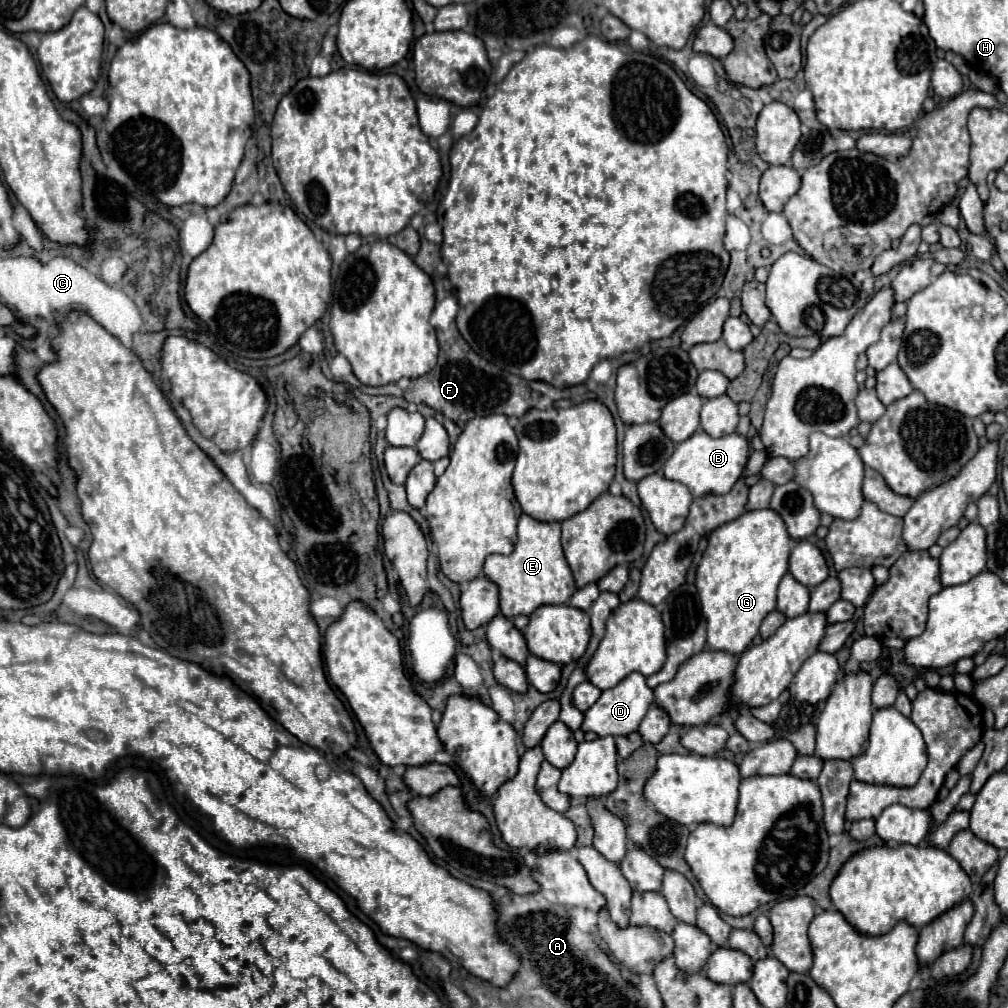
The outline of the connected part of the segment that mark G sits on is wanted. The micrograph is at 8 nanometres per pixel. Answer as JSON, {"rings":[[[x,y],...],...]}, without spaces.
{"rings":[[[748,510],[740,518],[716,528],[708,538],[708,548],[702,554],[696,572],[696,588],[700,594],[702,614],[708,620],[708,646],[712,650],[724,650],[730,654],[742,654],[752,638],[758,634],[762,618],[776,608],[776,588],[782,576],[788,572],[788,556],[792,550],[792,538],[786,534],[786,524],[774,510]]]}

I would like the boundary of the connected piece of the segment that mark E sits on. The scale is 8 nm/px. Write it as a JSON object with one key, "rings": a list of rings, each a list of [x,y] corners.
{"rings":[[[528,514],[520,516],[514,552],[508,556],[490,554],[484,564],[484,576],[498,584],[500,610],[506,618],[514,618],[518,614],[530,616],[538,606],[544,604],[566,604],[576,592],[576,582],[560,544],[560,524],[540,522]]]}

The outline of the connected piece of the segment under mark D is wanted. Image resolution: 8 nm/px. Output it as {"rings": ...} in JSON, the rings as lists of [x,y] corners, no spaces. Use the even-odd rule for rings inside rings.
{"rings":[[[632,672],[622,682],[618,682],[614,688],[604,690],[602,696],[598,698],[598,702],[590,710],[586,710],[582,730],[596,732],[598,736],[608,736],[608,734],[626,736],[630,732],[636,732],[652,702],[654,702],[654,692],[652,692],[652,688],[646,686],[646,678],[638,672]]]}

